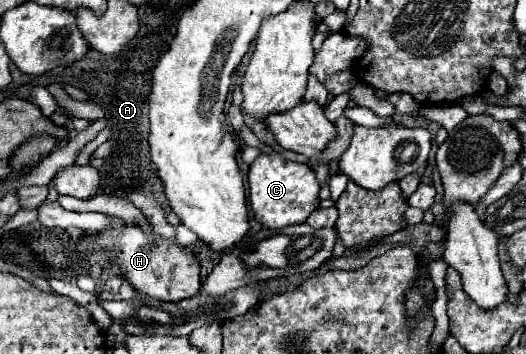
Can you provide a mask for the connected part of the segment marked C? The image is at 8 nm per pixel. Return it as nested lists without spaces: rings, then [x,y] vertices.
[[[278,153],[260,155],[248,173],[250,183],[250,207],[254,211],[254,219],[268,229],[278,229],[286,225],[304,223],[310,213],[320,207],[320,185],[316,181],[314,171],[304,163],[286,161]]]

